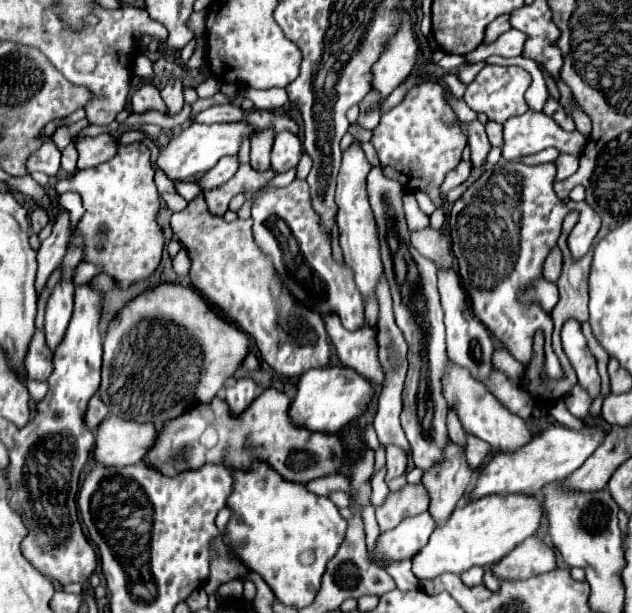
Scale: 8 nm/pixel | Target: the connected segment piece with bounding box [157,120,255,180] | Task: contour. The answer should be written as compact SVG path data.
M245 120L241 122L229 122L229 124L197 124L193 122L179 138L173 138L165 150L159 152L159 168L167 174L171 180L195 180L203 172L211 170L219 158L223 156L237 156L241 144L245 138L251 140L255 134L255 128L247 124Z

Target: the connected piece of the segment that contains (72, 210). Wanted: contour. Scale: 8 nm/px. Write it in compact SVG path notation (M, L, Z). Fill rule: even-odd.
M65 192L59 196L59 204L63 204L69 214L71 214L71 224L75 228L79 216L83 216L83 206L81 206L81 200L79 200L79 194L77 192Z

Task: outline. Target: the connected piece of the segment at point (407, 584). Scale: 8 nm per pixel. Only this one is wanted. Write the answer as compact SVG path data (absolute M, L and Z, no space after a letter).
M409 560L393 562L393 564L389 564L389 568L385 568L385 570L393 576L393 580L395 580L395 584L397 584L399 590L413 590L413 588L419 586L419 580L417 580L417 578L413 576L413 572L411 572L411 562L409 562Z

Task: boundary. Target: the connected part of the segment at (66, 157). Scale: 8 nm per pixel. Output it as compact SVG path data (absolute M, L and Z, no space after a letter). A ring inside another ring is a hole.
M71 142L65 150L61 151L61 168L67 172L67 174L73 174L77 168L75 168L75 156L77 156L77 148L75 143Z

